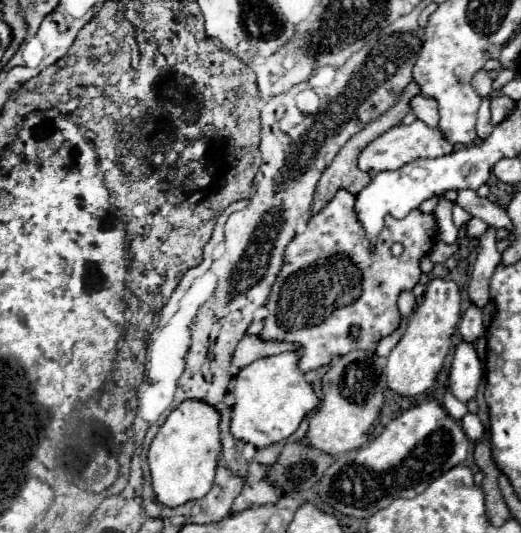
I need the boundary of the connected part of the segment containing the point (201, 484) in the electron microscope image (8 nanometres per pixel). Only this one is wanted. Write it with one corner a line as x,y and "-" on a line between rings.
186,400
172,410
166,422
160,426
152,446
148,450
148,462
152,472
152,490
156,502
176,508
190,500
204,498
214,482
214,472
220,458
220,414
198,400

